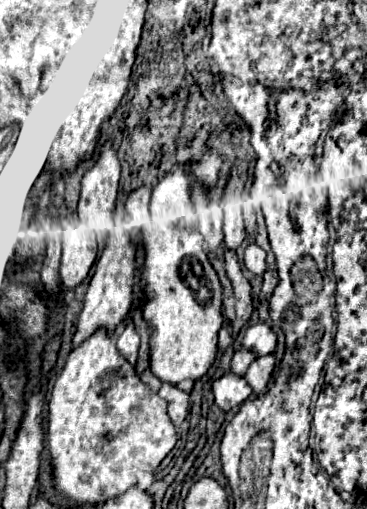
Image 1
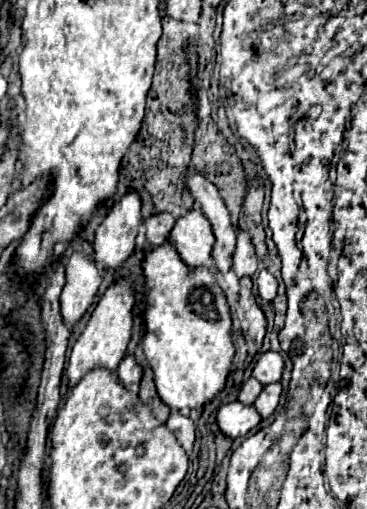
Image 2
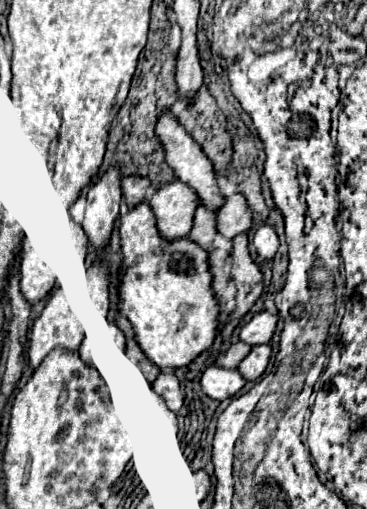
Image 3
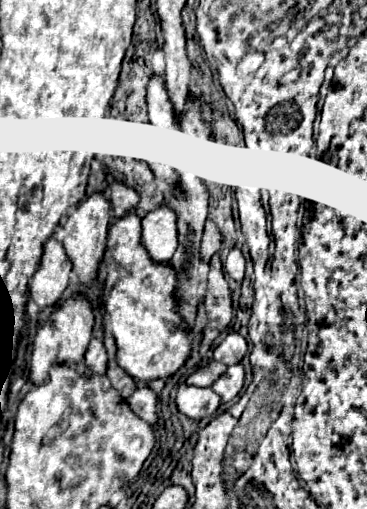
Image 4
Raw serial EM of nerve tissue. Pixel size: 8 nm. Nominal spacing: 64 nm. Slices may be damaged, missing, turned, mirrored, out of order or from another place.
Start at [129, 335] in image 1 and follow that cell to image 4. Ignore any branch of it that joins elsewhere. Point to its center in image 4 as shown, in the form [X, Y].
[97, 359]

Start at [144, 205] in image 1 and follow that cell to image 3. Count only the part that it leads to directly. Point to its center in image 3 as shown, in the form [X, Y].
[133, 189]

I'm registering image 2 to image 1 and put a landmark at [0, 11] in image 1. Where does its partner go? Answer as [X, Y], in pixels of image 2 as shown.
[42, 53]

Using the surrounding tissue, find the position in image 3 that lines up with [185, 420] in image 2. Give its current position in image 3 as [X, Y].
[175, 381]

